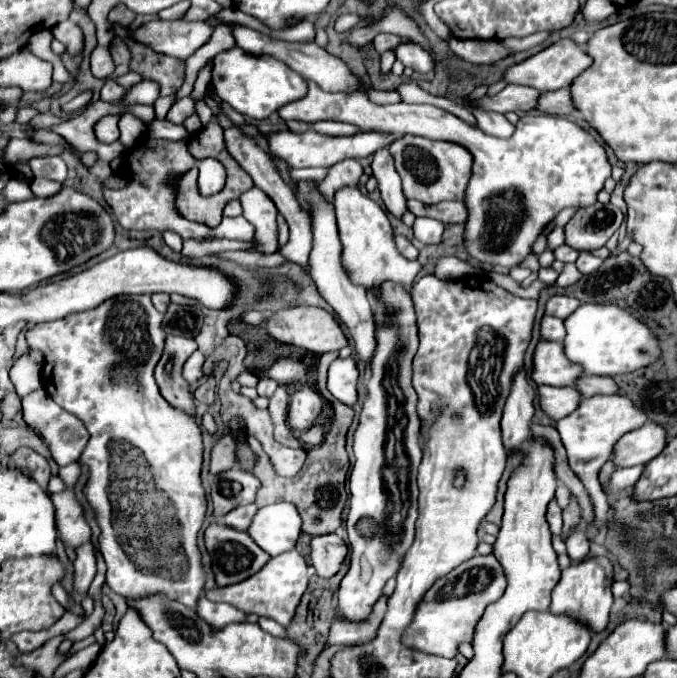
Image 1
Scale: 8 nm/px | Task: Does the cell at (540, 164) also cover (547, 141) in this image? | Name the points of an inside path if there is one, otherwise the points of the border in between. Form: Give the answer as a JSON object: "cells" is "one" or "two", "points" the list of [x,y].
{"cells":"one","points":[[539,151]]}

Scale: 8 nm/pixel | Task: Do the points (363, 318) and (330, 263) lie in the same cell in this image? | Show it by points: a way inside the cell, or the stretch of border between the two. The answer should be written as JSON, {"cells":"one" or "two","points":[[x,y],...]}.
{"cells":"one","points":[[363,314]]}

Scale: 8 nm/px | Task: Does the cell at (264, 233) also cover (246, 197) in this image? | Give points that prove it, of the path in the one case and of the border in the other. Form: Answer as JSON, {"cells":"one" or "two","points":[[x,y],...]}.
{"cells":"one","points":[[256,215]]}

